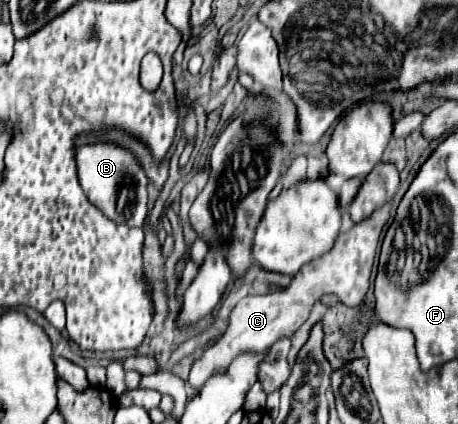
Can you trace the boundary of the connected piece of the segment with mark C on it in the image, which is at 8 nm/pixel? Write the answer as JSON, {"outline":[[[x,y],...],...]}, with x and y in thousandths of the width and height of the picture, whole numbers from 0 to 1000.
{"outline":[[[854,476],[836,481],[836,491],[845,491],[845,500],[823,495],[823,500],[814,500],[814,509],[775,528],[762,547],[740,552],[736,566],[731,566],[731,580],[710,604],[666,623],[653,637],[653,646],[640,651],[640,660],[627,679],[587,689],[579,698],[531,703],[504,736],[504,759],[500,759],[496,783],[469,811],[461,811],[443,830],[439,844],[426,849],[426,858],[417,868],[417,882],[413,882],[413,910],[430,925],[465,877],[491,873],[496,858],[522,830],[535,830],[535,825],[574,830],[579,821],[600,811],[609,797],[640,792],[640,783],[648,783],[653,769],[662,769],[666,755],[675,750],[679,726],[710,693],[736,698],[740,712],[753,717],[753,722],[784,722],[793,712],[797,693],[801,693],[801,679],[806,679],[819,590],[823,590],[823,575],[828,575],[832,538],[841,533],[841,524],[854,509]]]}

